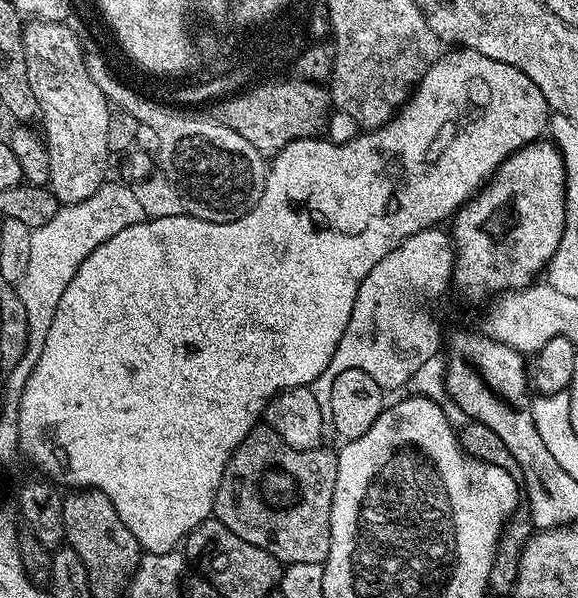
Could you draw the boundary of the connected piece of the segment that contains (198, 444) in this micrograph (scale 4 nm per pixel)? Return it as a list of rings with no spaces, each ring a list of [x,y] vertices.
[[[449,49],[442,54],[440,59],[435,61],[435,65],[431,65],[431,69],[427,69],[427,73],[421,79],[421,82],[417,84],[413,94],[409,96],[408,103],[400,108],[400,111],[389,122],[384,123],[383,126],[366,130],[364,133],[358,133],[354,139],[346,143],[333,143],[327,137],[296,139],[286,145],[278,155],[272,156],[267,167],[263,197],[259,197],[255,209],[251,209],[243,217],[239,217],[230,223],[212,223],[186,213],[175,217],[149,219],[135,225],[127,225],[127,229],[119,229],[119,233],[115,233],[115,237],[103,241],[91,252],[87,257],[87,261],[83,261],[83,265],[79,265],[75,277],[71,277],[71,285],[67,285],[67,289],[63,289],[63,298],[59,301],[58,307],[55,308],[55,318],[51,320],[51,331],[47,333],[47,341],[43,341],[43,353],[39,353],[39,361],[35,361],[35,369],[31,369],[31,377],[27,377],[27,385],[23,389],[19,401],[19,421],[17,422],[19,437],[17,442],[23,455],[25,451],[26,457],[41,470],[38,472],[44,478],[60,485],[62,488],[102,491],[111,501],[111,505],[115,505],[119,518],[123,520],[123,525],[127,525],[127,529],[131,529],[131,533],[135,537],[137,544],[140,545],[142,552],[150,555],[162,555],[168,551],[178,550],[179,544],[188,539],[189,534],[204,519],[212,516],[215,493],[219,489],[219,481],[223,481],[223,469],[227,469],[227,461],[231,461],[235,449],[251,434],[254,424],[264,416],[265,407],[279,392],[286,391],[288,387],[308,387],[316,384],[317,378],[327,369],[327,365],[331,365],[331,361],[335,357],[335,349],[339,349],[339,341],[343,341],[347,321],[351,321],[351,313],[355,309],[355,297],[359,293],[359,285],[363,281],[363,277],[367,277],[367,273],[371,273],[371,269],[375,269],[375,265],[379,261],[383,261],[383,257],[387,257],[387,253],[391,253],[391,249],[395,249],[407,237],[411,237],[428,227],[444,224],[444,219],[445,222],[452,220],[457,210],[463,207],[467,200],[473,198],[489,182],[491,176],[499,169],[499,165],[503,165],[503,161],[507,161],[507,157],[511,157],[511,153],[523,149],[528,143],[538,142],[546,134],[550,114],[549,106],[539,89],[539,85],[535,85],[535,81],[531,81],[531,77],[527,77],[527,73],[519,73],[519,69],[515,69],[503,61],[491,61],[491,57],[483,57],[483,53],[475,53],[464,49]]]

